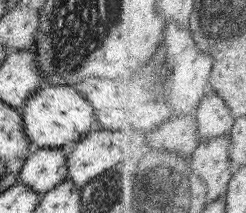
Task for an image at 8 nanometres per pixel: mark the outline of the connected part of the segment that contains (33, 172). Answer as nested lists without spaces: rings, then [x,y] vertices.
[[[60,148],[35,150],[25,158],[17,182],[41,196],[65,179],[66,157]]]

